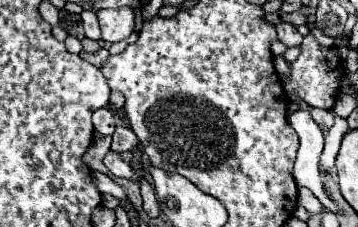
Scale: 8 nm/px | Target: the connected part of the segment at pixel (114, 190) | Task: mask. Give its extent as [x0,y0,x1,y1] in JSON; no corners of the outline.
[93,173,129,203]

